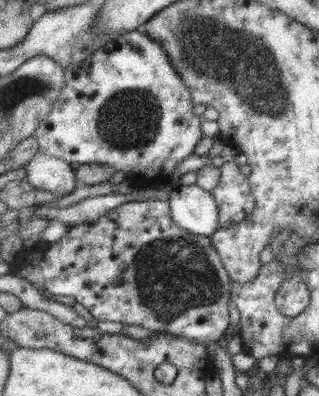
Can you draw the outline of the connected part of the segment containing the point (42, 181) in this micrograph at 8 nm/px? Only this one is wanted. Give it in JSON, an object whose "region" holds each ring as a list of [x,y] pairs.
{"region":[[[39,150],[22,167],[25,170],[23,183],[54,192],[57,196],[70,193],[77,183],[68,162]]]}

